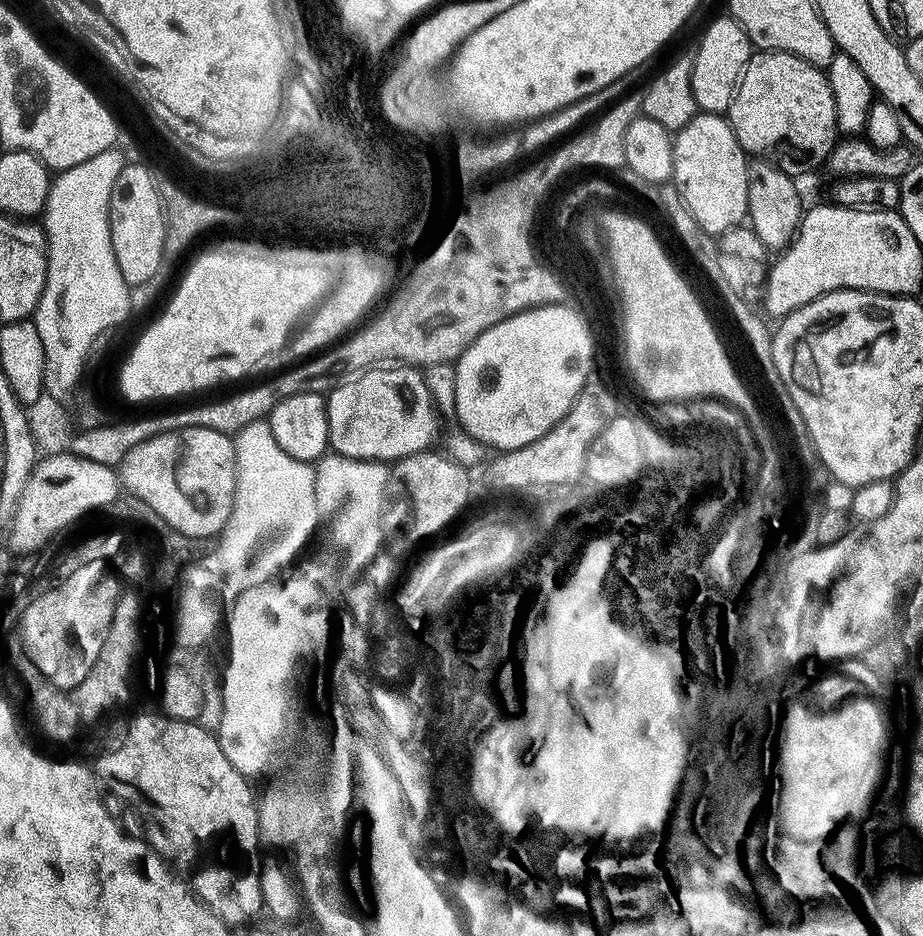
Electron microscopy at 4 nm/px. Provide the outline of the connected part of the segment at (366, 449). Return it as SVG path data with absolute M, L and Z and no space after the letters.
M397 363L395 366L373 366L359 374L352 376L337 385L327 393L326 403L328 406L328 446L333 453L344 455L346 458L379 460L385 462L395 462L402 460L410 454L427 452L433 447L436 435L440 432L441 413L437 409L437 403L434 401L430 390L427 388L427 382L424 380L424 372L419 367L413 367L410 363Z

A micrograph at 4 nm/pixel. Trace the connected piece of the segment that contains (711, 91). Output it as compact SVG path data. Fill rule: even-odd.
M727 14L708 24L708 29L700 36L700 45L692 56L692 89L696 107L701 113L727 113L730 102L736 93L740 75L744 73L746 62L752 57L754 49L746 30Z

